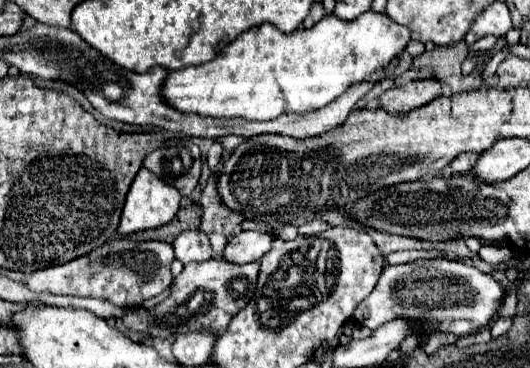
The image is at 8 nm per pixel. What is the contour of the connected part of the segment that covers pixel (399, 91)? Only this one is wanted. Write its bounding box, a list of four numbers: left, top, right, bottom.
[379,79,441,115]

